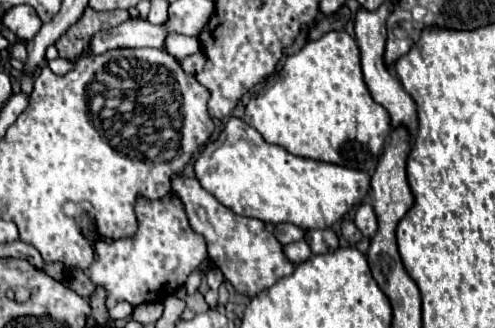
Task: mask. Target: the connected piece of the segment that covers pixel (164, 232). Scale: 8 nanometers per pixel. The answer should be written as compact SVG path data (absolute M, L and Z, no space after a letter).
M168 193L166 197L154 201L138 195L136 215L138 231L134 237L112 243L98 239L94 245L96 257L88 267L88 273L96 287L106 289L108 309L120 301L126 301L132 307L142 303L162 303L168 295L176 293L186 283L188 275L196 271L202 261L208 259L206 241L202 235L192 231L184 203L178 199L178 195Z

